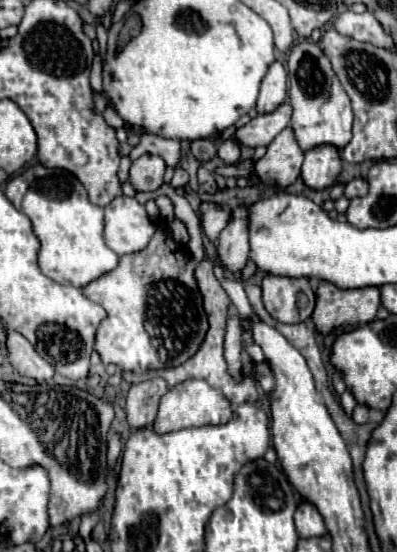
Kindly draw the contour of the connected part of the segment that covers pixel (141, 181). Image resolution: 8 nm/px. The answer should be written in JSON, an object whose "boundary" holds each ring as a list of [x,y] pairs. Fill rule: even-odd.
{"boundary":[[[143,154],[141,158],[133,160],[129,170],[129,182],[137,192],[155,192],[163,184],[165,162],[161,156]]]}

